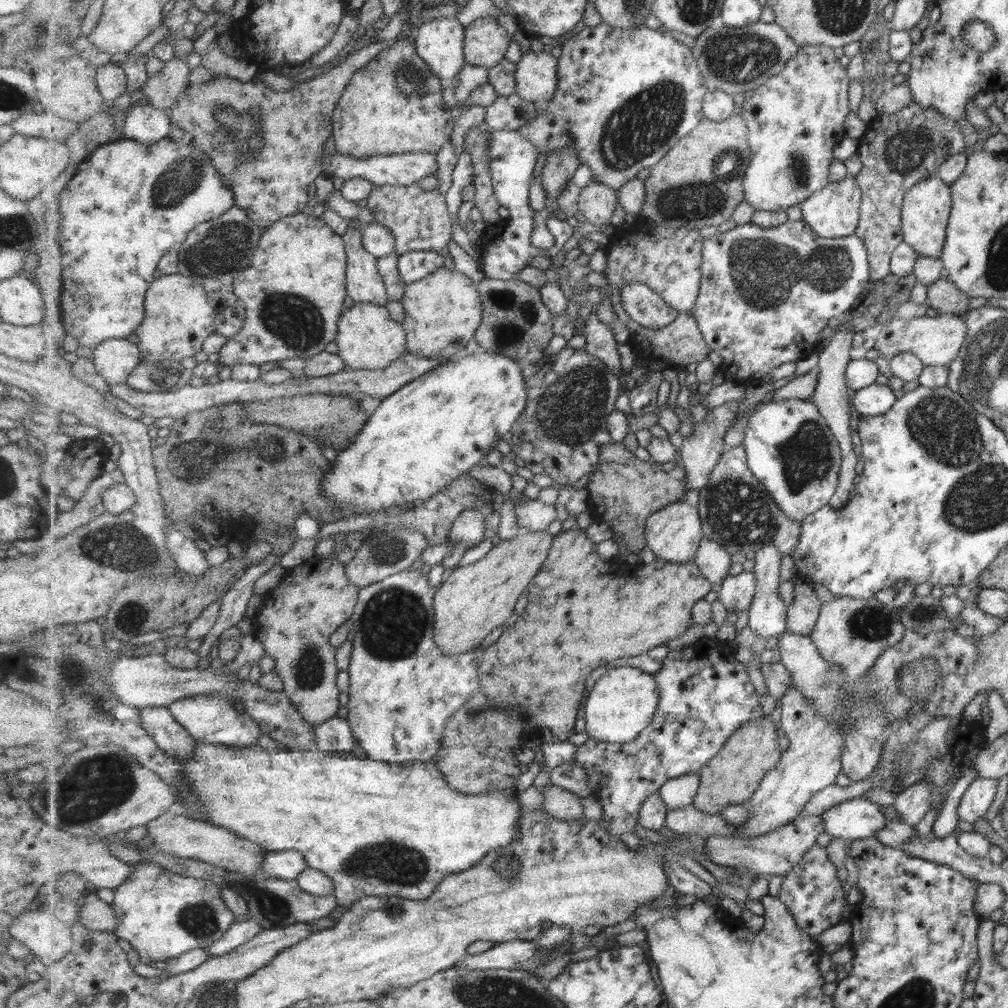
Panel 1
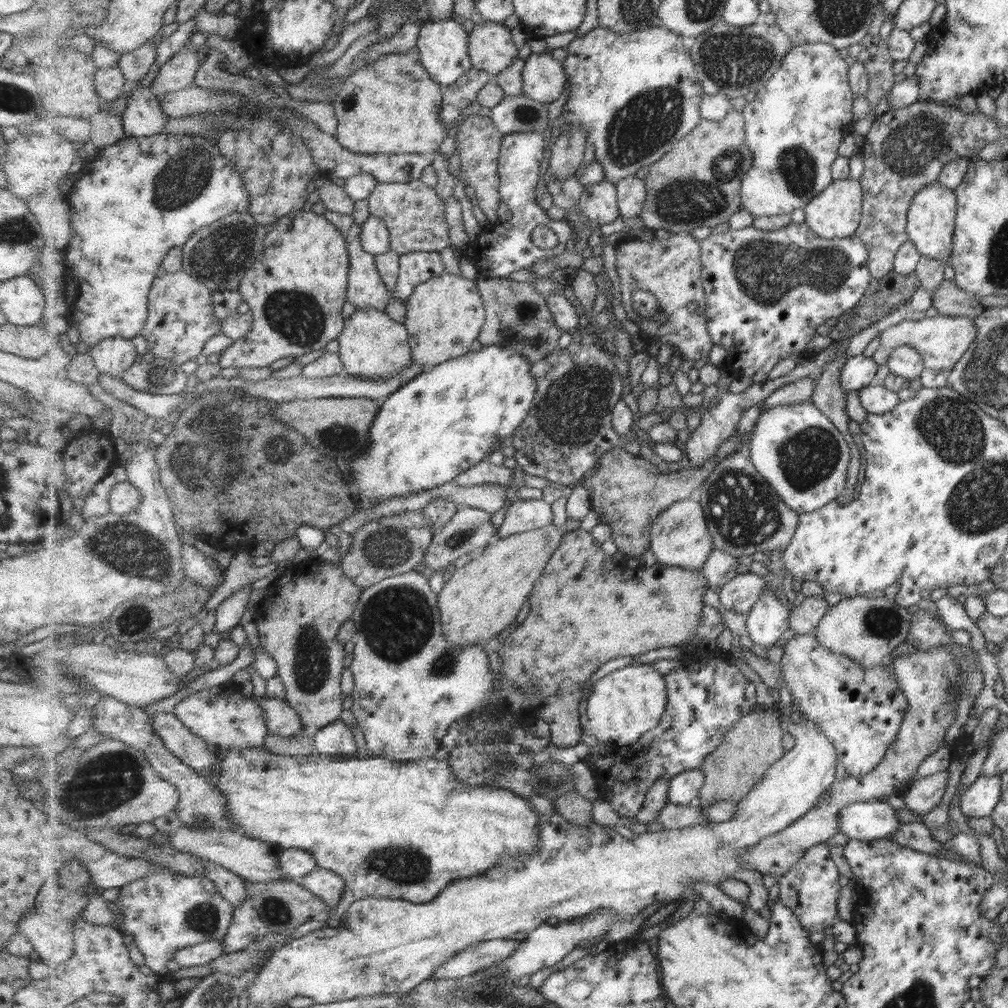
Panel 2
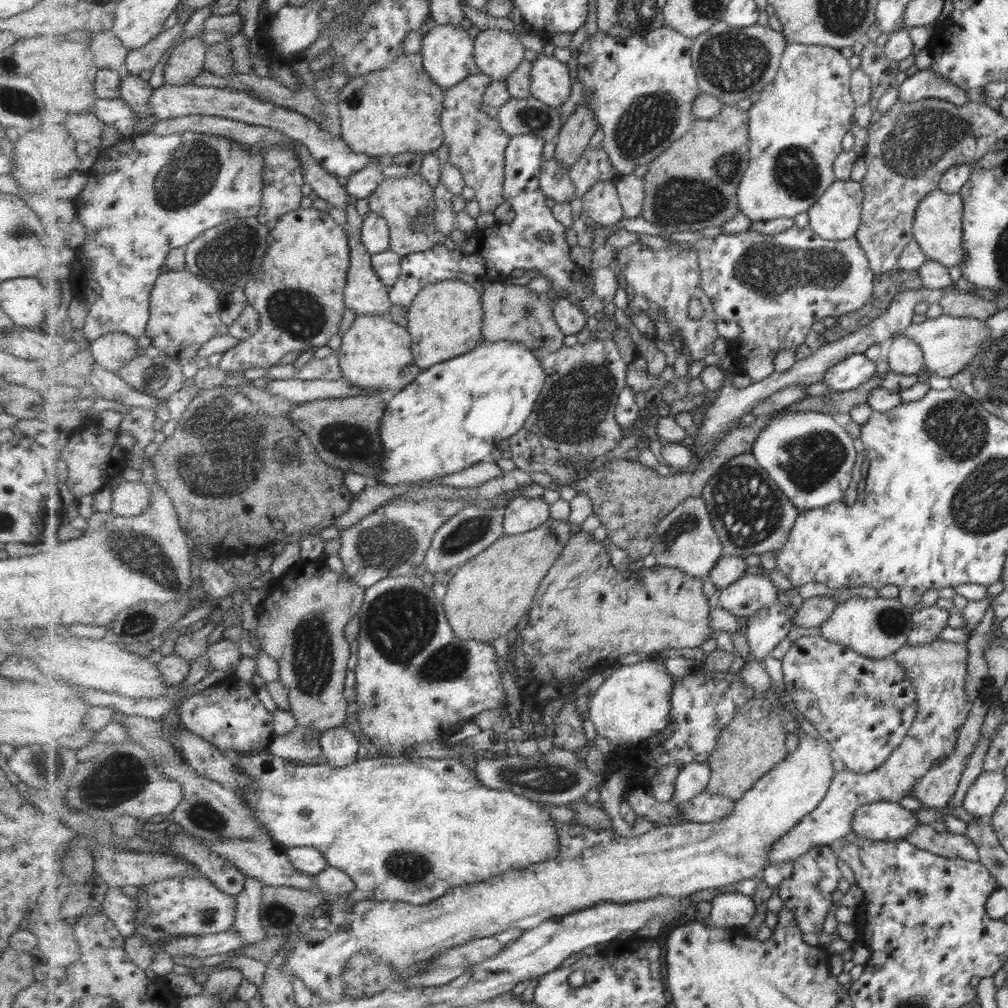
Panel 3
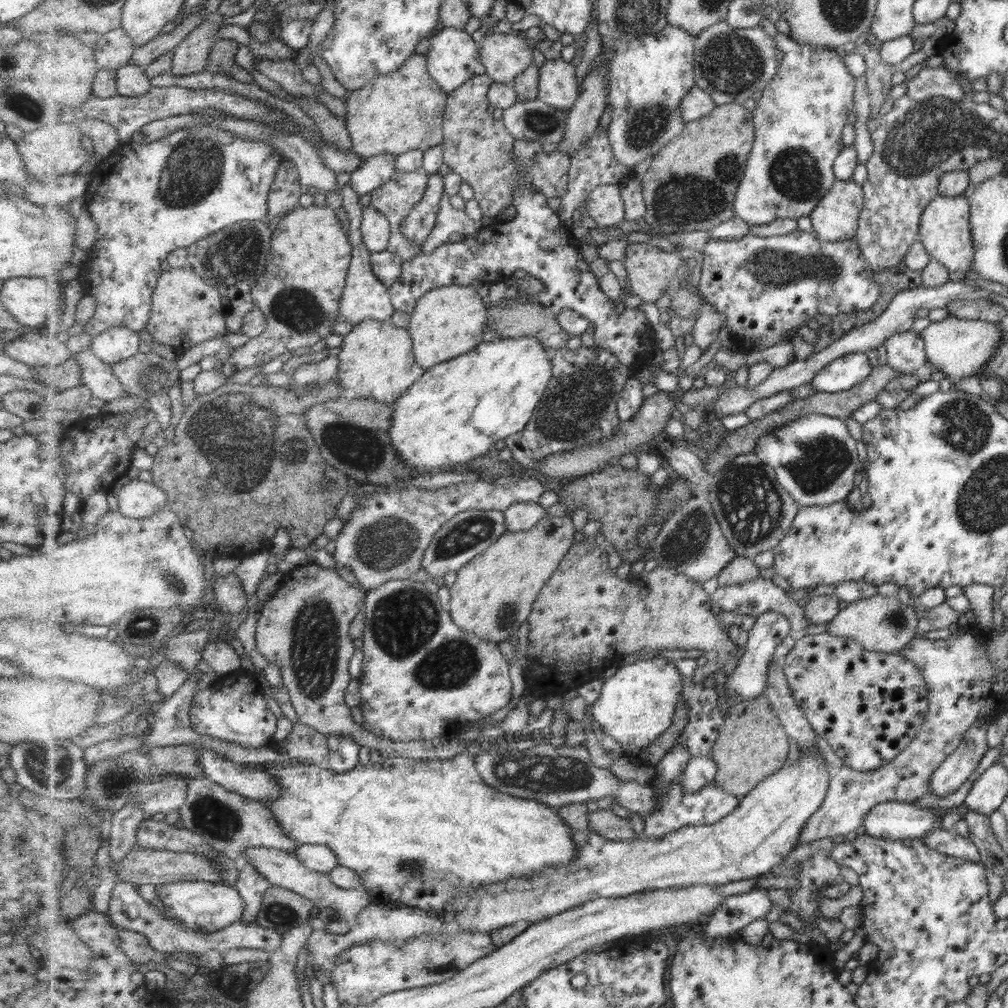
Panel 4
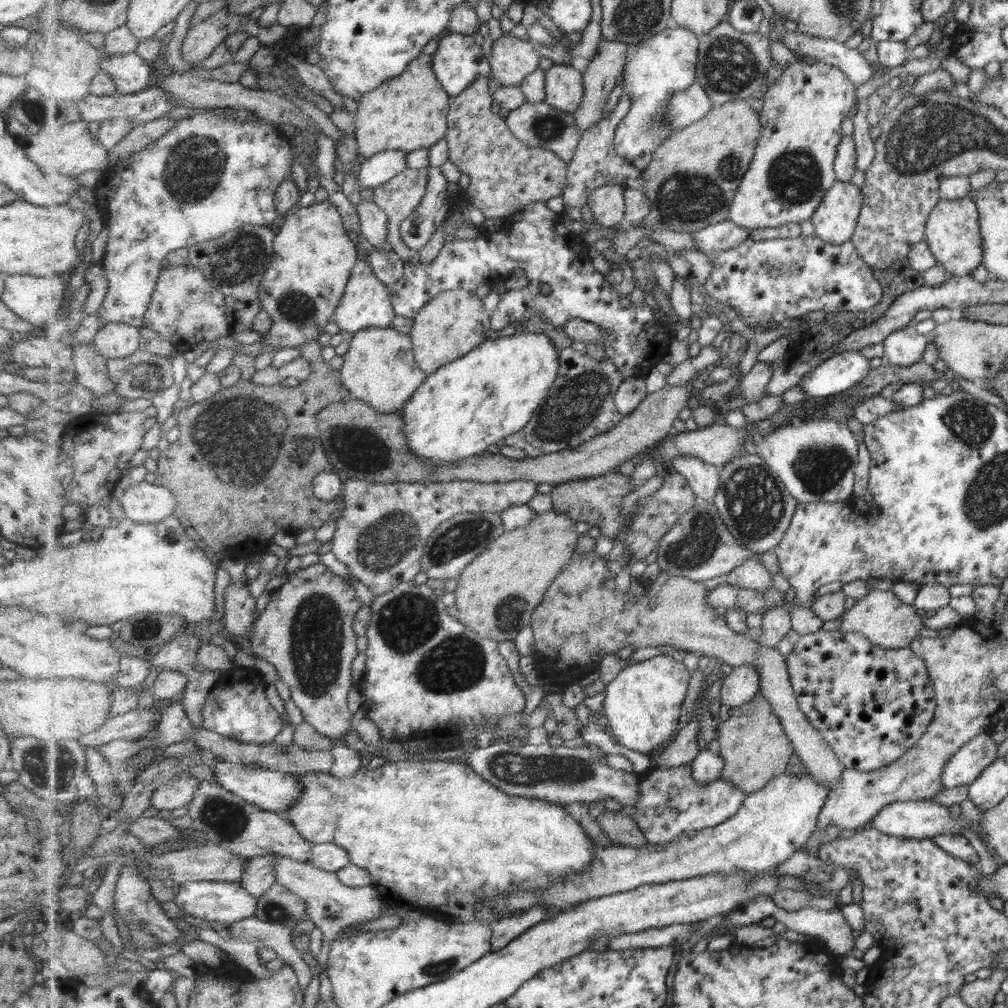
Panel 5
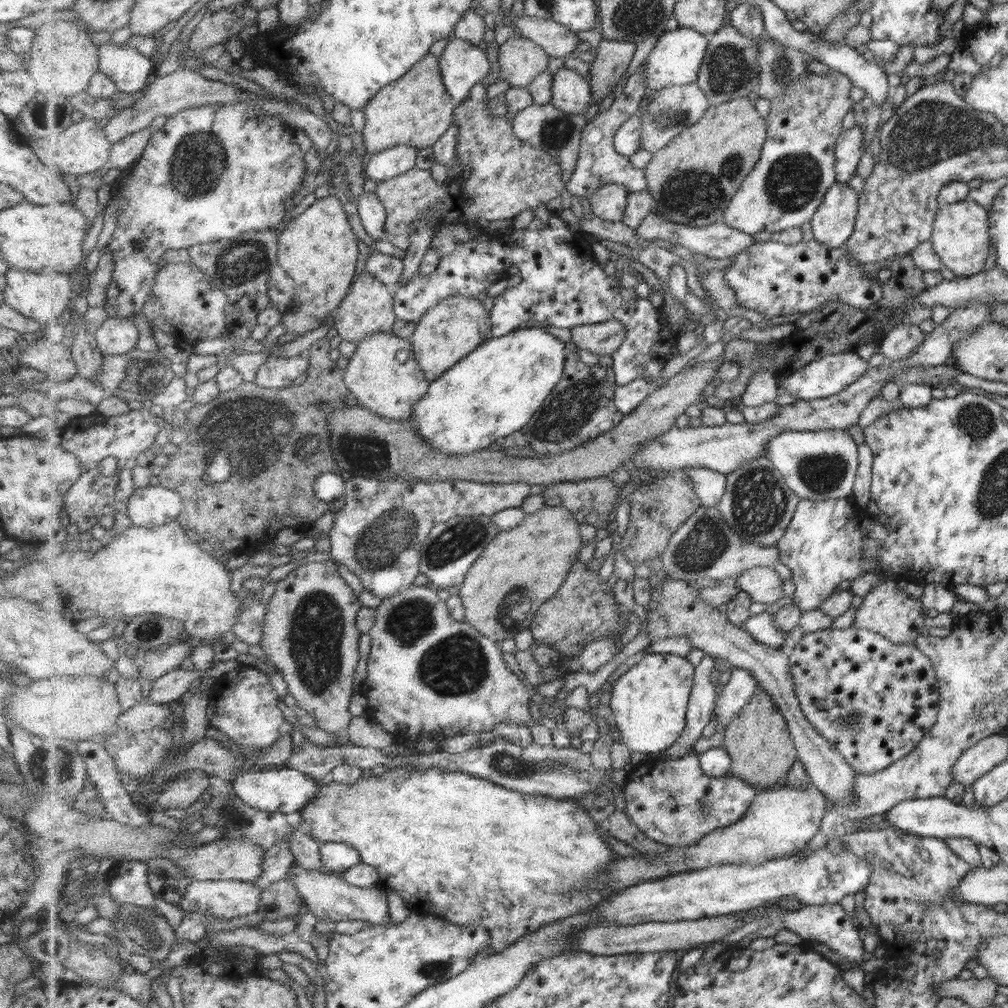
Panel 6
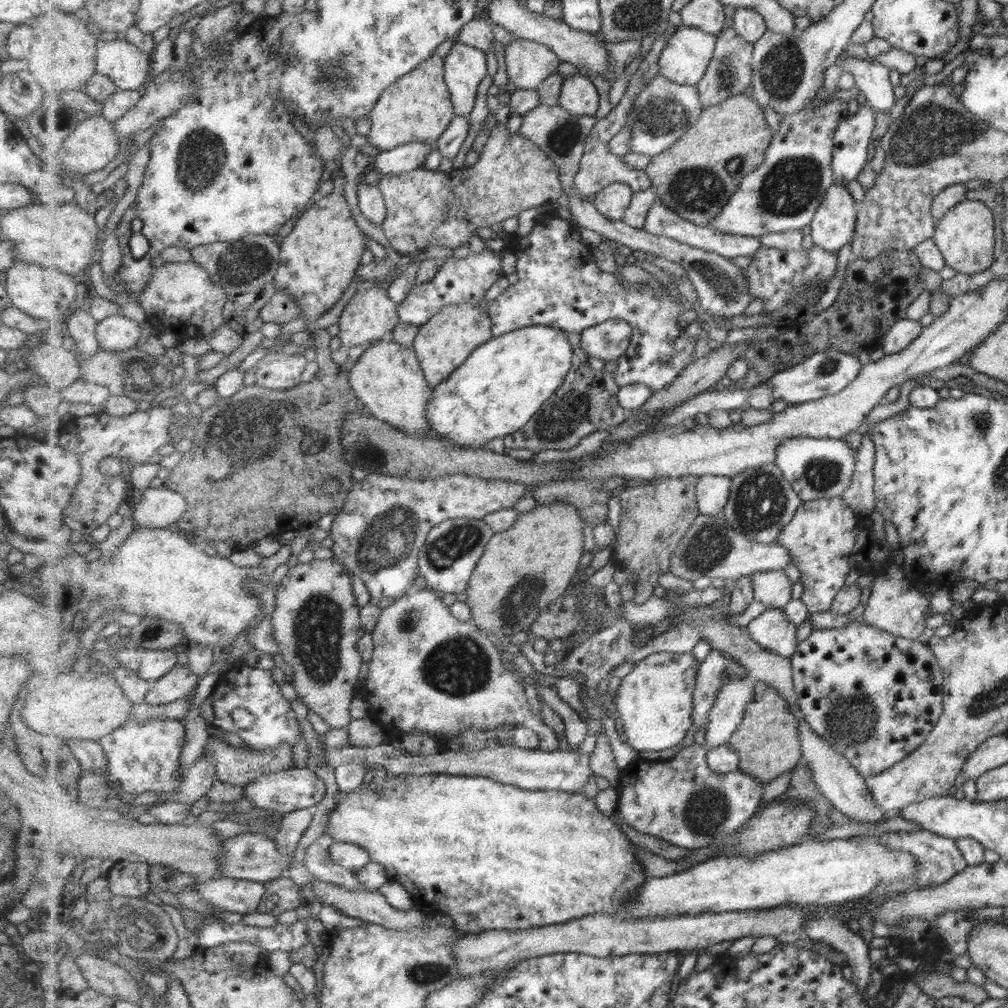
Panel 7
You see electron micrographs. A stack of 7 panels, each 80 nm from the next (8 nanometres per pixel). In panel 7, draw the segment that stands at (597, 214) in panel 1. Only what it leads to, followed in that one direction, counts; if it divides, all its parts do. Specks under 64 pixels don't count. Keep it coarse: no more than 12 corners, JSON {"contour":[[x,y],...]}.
{"contour":[[618,182],[597,193],[592,203],[611,220],[623,221],[632,186]]}

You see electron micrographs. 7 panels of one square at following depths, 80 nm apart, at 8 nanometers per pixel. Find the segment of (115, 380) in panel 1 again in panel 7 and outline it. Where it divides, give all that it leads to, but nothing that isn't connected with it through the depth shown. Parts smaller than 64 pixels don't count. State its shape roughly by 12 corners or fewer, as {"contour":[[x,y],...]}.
{"contour":[[118,312],[99,322],[100,348],[135,348],[143,332]]}

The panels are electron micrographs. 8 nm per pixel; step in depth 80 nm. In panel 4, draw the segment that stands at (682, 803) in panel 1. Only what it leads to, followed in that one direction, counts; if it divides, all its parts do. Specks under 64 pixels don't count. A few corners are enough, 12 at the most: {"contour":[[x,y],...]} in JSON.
{"contour":[[695,756],[682,776],[687,794],[713,785],[719,767],[711,756]]}

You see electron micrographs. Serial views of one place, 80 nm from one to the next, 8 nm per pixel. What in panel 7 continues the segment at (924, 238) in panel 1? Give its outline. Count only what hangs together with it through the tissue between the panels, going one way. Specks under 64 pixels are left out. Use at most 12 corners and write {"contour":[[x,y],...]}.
{"contour":[[964,199],[936,220],[932,240],[955,273],[993,262],[993,218]]}

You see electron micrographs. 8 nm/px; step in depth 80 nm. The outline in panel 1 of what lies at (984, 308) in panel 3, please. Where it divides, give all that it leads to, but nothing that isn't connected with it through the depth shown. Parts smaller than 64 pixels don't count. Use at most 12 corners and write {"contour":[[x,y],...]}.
{"contour":[[948,279],[926,289],[926,305],[963,318],[971,298]]}

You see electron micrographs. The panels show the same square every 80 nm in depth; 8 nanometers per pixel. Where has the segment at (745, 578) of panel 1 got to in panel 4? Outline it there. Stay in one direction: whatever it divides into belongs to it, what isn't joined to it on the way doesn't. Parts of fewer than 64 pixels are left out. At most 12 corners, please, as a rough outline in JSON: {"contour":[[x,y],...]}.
{"contour":[[759,577],[719,586],[723,611],[757,618],[783,613],[798,634],[811,624],[806,607],[778,580]]}

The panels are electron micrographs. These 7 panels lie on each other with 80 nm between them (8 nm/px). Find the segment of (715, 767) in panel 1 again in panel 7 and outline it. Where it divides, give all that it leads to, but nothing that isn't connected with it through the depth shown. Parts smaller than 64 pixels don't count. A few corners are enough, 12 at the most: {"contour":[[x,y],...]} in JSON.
{"contour":[[771,684],[729,746],[767,784],[803,762],[801,721]]}

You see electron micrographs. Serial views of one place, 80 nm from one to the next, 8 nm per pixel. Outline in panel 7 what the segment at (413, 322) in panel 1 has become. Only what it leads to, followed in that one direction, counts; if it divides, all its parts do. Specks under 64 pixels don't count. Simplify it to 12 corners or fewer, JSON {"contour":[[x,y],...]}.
{"contour":[[447,306],[414,351],[436,388],[493,337],[488,311]]}

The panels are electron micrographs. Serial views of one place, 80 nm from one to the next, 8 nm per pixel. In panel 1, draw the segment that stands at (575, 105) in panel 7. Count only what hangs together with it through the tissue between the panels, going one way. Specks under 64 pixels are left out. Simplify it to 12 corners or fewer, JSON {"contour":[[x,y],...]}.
{"contour":[[547,49],[517,62],[516,93],[550,101],[560,84],[559,60]]}

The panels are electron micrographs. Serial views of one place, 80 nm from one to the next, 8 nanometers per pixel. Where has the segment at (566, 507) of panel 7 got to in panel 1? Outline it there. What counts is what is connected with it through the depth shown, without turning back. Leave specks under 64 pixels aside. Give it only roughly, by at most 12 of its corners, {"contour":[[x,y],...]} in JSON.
{"contour":[[521,532],[455,568],[436,592],[437,646],[505,628],[556,535]]}

